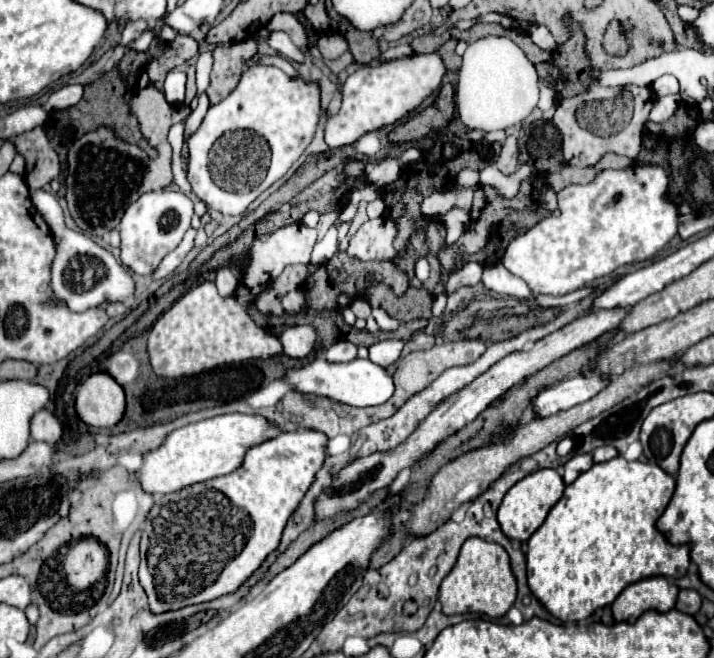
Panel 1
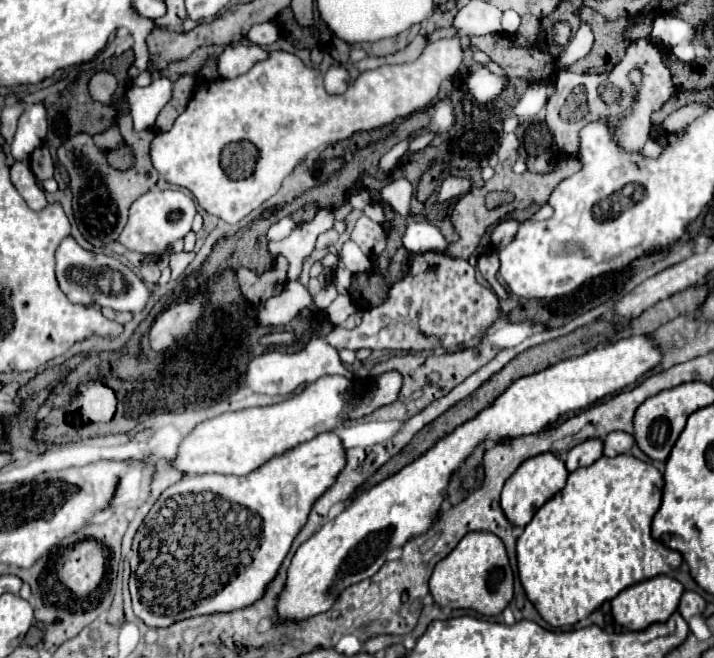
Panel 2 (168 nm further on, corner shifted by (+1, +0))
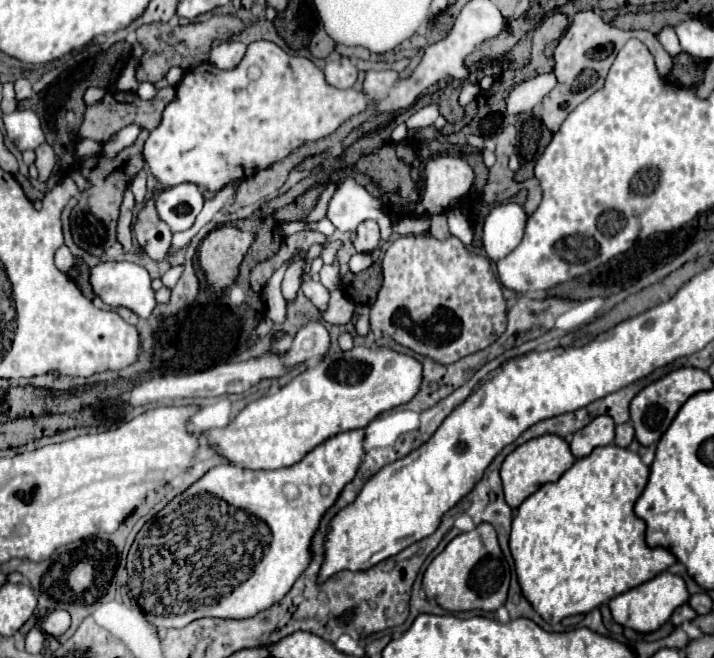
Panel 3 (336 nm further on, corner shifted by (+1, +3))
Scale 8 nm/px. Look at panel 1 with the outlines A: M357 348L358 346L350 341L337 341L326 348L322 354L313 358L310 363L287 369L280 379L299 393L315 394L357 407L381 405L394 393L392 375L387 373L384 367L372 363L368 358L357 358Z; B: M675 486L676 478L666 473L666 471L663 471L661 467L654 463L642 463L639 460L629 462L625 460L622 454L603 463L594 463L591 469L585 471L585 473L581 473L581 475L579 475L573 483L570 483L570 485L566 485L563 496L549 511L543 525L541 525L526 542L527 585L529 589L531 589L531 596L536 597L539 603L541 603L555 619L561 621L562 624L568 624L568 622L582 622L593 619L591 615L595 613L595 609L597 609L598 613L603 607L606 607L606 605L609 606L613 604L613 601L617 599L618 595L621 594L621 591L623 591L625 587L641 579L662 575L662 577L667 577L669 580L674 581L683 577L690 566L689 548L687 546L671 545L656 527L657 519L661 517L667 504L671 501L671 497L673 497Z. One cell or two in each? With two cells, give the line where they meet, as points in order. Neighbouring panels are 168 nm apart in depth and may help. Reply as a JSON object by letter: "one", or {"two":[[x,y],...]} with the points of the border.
{"A":{"two":[[321,354],[331,362],[348,361],[356,358]]},"B":"one"}

